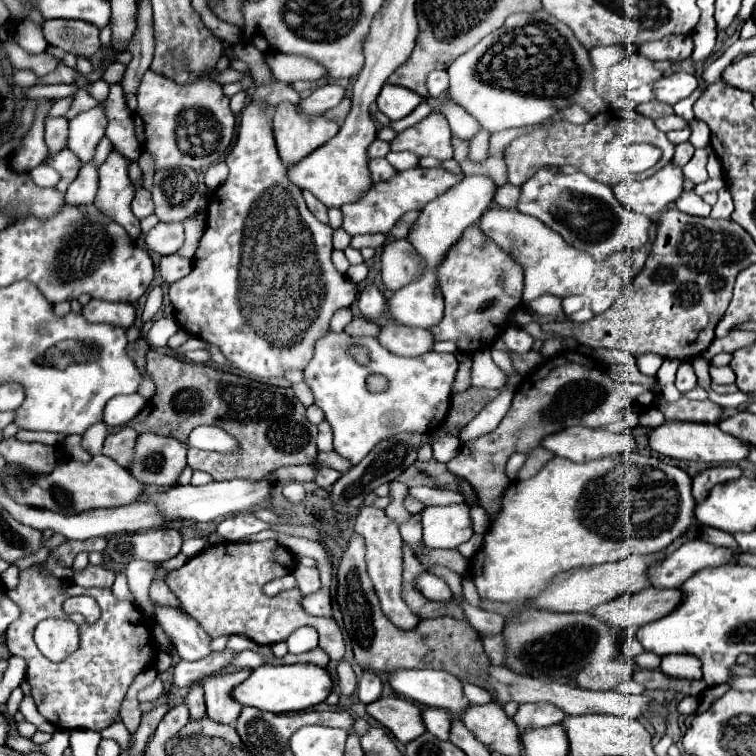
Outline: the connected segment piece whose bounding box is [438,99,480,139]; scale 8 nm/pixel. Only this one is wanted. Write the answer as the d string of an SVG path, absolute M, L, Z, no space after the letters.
M438 99L438 103L450 123L453 135L458 135L460 139L472 139L480 131L478 121L474 121L474 117L470 117L462 107L452 103L450 99Z

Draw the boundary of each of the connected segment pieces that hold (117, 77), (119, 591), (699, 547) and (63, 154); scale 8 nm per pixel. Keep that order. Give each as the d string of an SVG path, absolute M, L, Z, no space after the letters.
M116 61L116 63L112 63L112 65L108 67L108 71L104 71L104 81L106 81L108 85L120 83L122 77L124 77L124 71L126 71L126 65L120 63L120 61Z
M116 572L116 580L112 585L111 589L114 595L119 599L130 601L132 604L135 604L137 606L136 601L129 591L126 576L123 573Z
M696 537L684 543L678 549L678 553L674 551L670 557L654 565L650 569L650 581L654 587L680 587L688 577L692 577L694 573L706 567L736 563L738 553L740 551L734 551L730 547L720 547Z
M64 149L60 153L50 155L48 165L54 167L62 175L62 179L60 179L60 183L56 187L60 191L66 191L66 187L70 185L70 181L74 181L76 173L78 173L78 157L74 157L74 153L70 149Z

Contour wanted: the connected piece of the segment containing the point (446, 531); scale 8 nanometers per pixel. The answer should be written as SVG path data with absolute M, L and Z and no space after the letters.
M464 501L446 507L426 507L422 511L422 529L428 549L456 549L474 533L470 505Z

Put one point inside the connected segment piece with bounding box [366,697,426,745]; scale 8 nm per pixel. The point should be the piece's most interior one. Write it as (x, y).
(403, 718)

